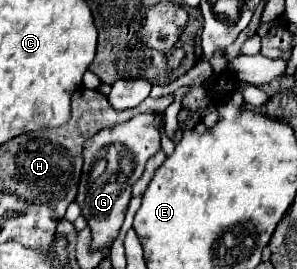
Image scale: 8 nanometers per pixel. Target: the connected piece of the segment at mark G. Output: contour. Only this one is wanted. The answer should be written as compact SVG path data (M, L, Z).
M138 114L128 122L104 128L86 142L82 180L78 184L78 204L92 228L92 248L112 244L124 222L130 202L130 188L142 176L146 162L160 150L162 114Z

